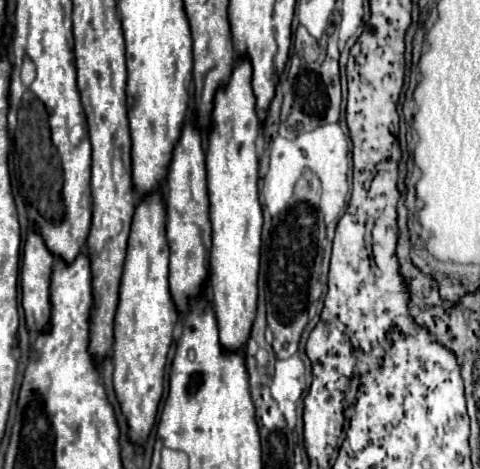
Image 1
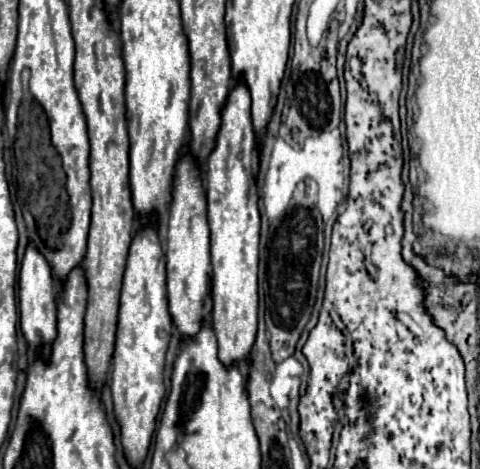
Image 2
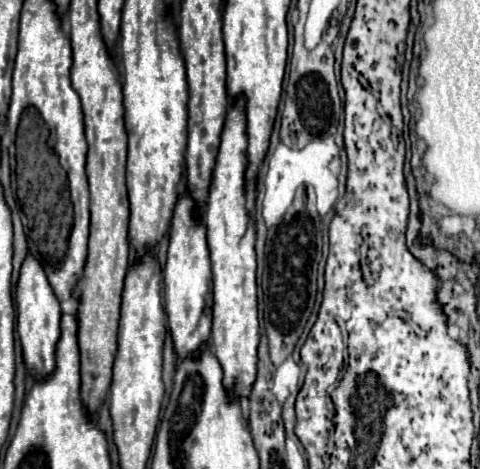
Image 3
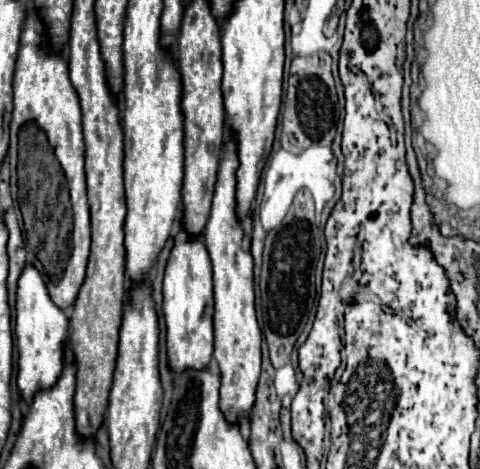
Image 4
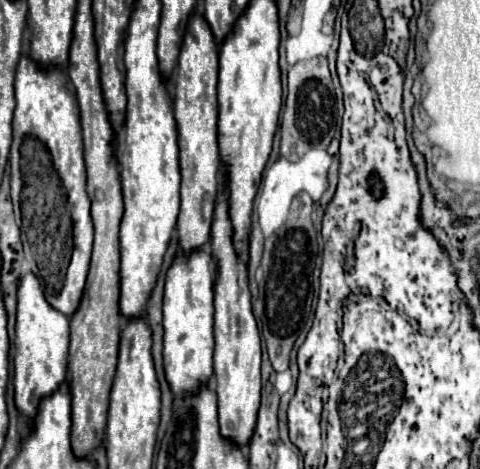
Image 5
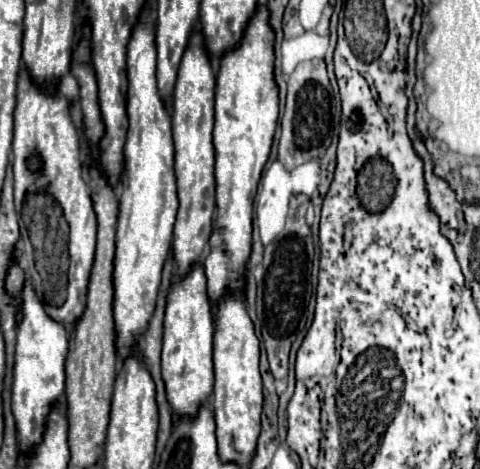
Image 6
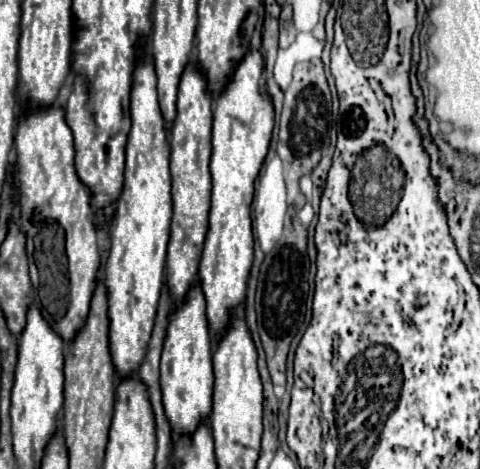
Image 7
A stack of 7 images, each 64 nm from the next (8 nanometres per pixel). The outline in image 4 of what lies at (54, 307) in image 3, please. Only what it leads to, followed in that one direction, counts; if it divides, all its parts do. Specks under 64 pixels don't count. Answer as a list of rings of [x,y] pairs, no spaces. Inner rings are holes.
[[[26,266],[18,280],[18,292],[16,292],[16,340],[18,340],[18,388],[22,392],[22,398],[26,402],[32,400],[32,396],[38,390],[50,388],[62,370],[62,356],[64,356],[64,340],[66,340],[66,328],[68,318],[64,312],[52,302],[48,296],[48,288],[44,284],[44,278],[36,268]]]

